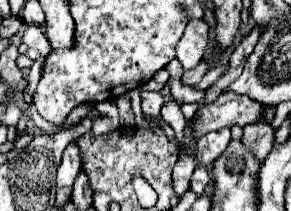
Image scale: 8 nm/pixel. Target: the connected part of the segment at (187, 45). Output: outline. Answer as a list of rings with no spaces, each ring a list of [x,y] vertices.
[[[189,20],[183,38],[177,44],[177,58],[183,68],[193,68],[203,60],[203,52],[207,48],[209,26],[203,20]]]

